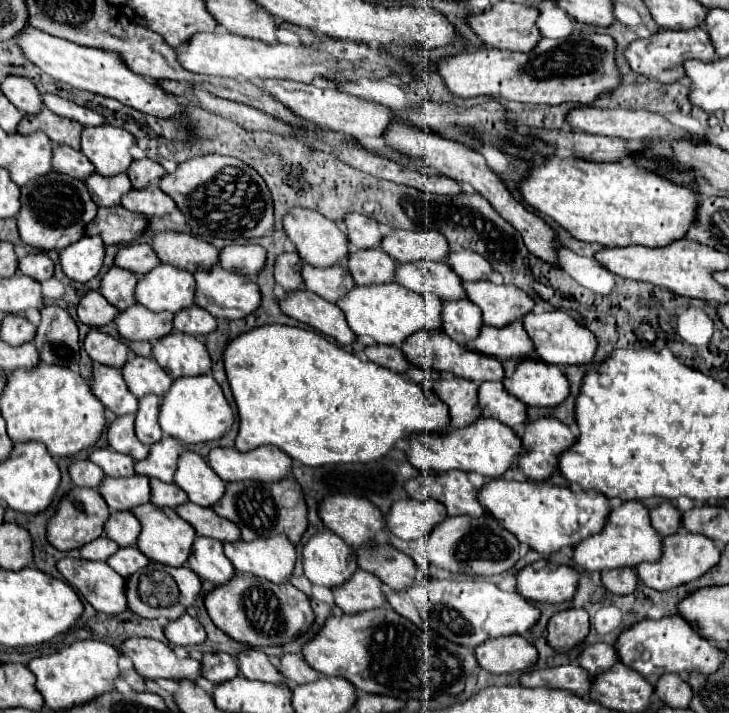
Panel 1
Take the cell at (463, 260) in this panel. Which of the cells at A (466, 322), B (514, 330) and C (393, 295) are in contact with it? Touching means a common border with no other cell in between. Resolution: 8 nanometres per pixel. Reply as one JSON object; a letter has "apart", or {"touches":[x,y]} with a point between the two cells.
{"A":"apart","B":"apart","C":"apart"}

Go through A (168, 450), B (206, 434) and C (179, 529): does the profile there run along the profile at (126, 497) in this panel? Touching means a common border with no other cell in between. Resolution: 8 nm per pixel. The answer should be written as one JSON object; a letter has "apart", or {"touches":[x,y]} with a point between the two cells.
{"A":{"touches":[142,475]},"B":"apart","C":{"touches":[141,505]}}

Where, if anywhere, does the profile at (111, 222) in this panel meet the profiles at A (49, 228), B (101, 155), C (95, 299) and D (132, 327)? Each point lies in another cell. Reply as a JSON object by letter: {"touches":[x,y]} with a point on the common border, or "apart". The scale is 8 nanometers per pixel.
{"A":{"touches":[91,221]},"B":"apart","C":"apart","D":"apart"}

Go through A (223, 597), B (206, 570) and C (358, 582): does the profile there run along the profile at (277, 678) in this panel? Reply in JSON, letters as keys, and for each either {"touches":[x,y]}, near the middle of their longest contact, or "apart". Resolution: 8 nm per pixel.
{"A":{"touches":[253,647]},"B":"apart","C":"apart"}

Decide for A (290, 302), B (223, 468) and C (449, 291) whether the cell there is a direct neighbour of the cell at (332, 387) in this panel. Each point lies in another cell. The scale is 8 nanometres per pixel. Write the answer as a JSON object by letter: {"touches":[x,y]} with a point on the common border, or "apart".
{"A":{"touches":[326,336]},"B":{"touches":[265,445]},"C":"apart"}

